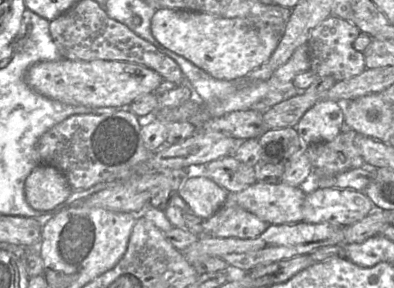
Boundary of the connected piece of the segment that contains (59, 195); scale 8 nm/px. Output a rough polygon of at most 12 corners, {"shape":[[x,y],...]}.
{"shape":[[38,164],[24,184],[37,211],[50,212],[72,192],[55,167]]}

